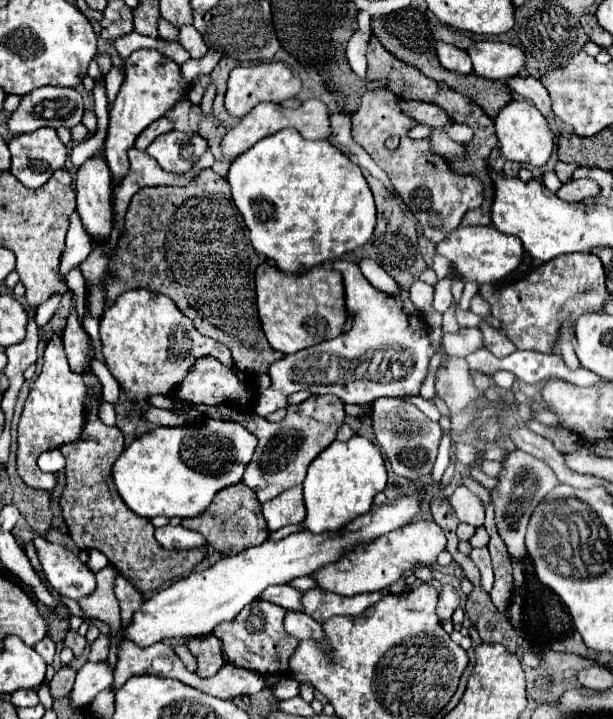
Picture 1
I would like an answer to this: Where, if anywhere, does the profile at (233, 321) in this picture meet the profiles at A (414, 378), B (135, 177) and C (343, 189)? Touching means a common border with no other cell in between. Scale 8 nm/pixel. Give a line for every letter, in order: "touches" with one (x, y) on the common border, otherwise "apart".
A: touches (273, 363)
B: touches (157, 186)
C: touches (244, 221)

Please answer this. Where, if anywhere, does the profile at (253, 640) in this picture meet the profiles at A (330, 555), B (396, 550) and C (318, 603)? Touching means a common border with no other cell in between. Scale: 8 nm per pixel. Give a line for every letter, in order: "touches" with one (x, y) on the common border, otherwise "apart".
A: touches (233, 617)
B: apart
C: apart

